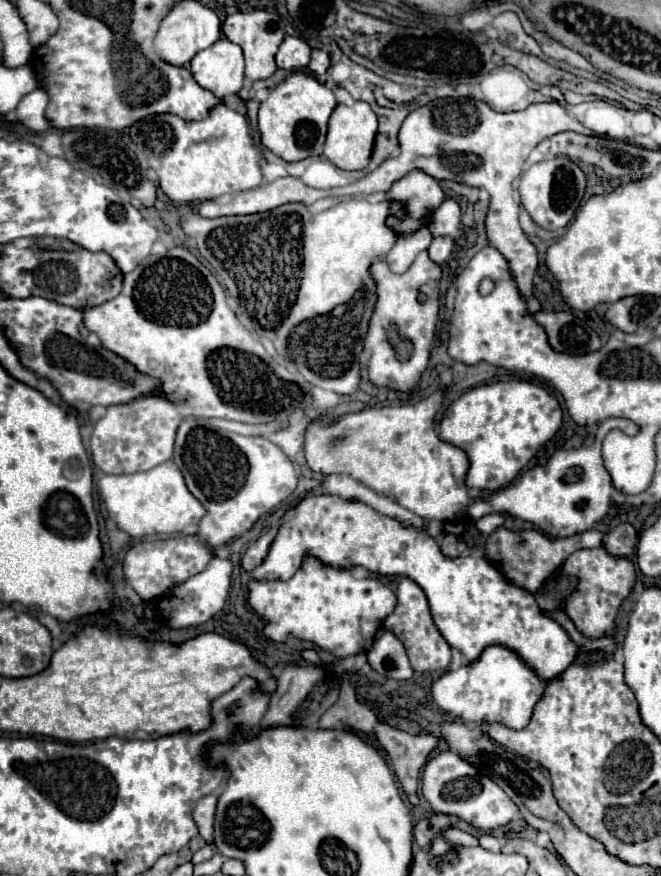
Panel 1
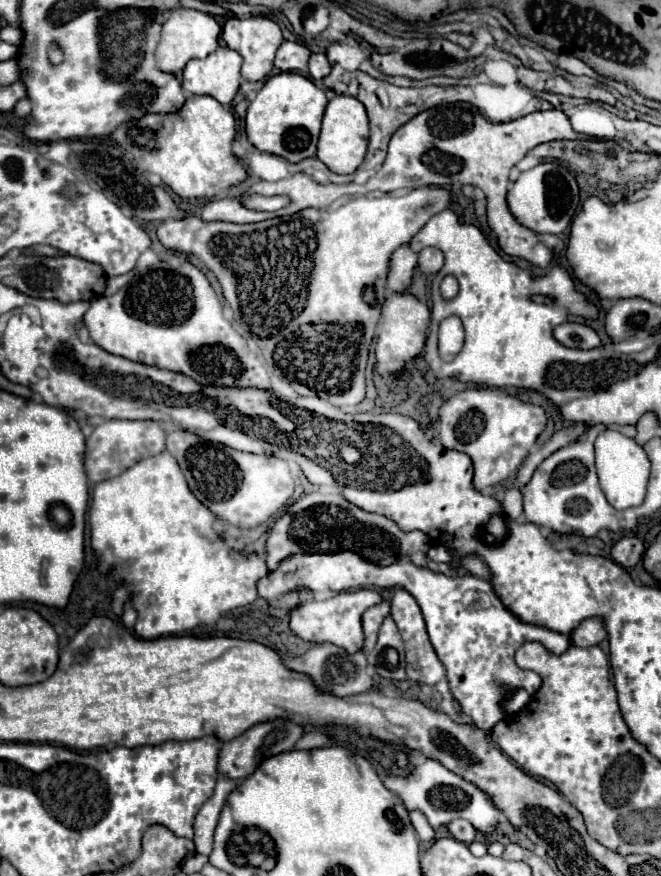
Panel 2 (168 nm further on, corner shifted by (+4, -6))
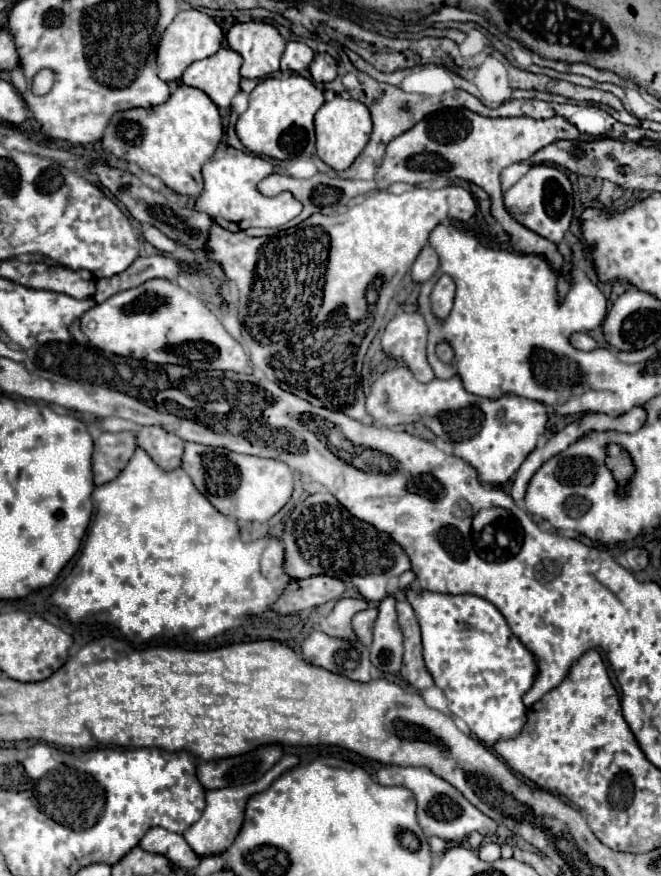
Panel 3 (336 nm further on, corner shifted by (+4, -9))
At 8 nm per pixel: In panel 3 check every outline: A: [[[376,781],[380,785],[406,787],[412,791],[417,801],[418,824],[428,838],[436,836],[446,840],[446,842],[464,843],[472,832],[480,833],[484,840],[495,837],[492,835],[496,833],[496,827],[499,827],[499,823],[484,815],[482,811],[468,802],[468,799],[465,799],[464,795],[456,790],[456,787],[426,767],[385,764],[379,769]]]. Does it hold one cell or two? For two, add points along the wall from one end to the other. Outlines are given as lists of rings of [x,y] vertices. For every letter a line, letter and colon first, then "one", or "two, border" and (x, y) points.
A: one

